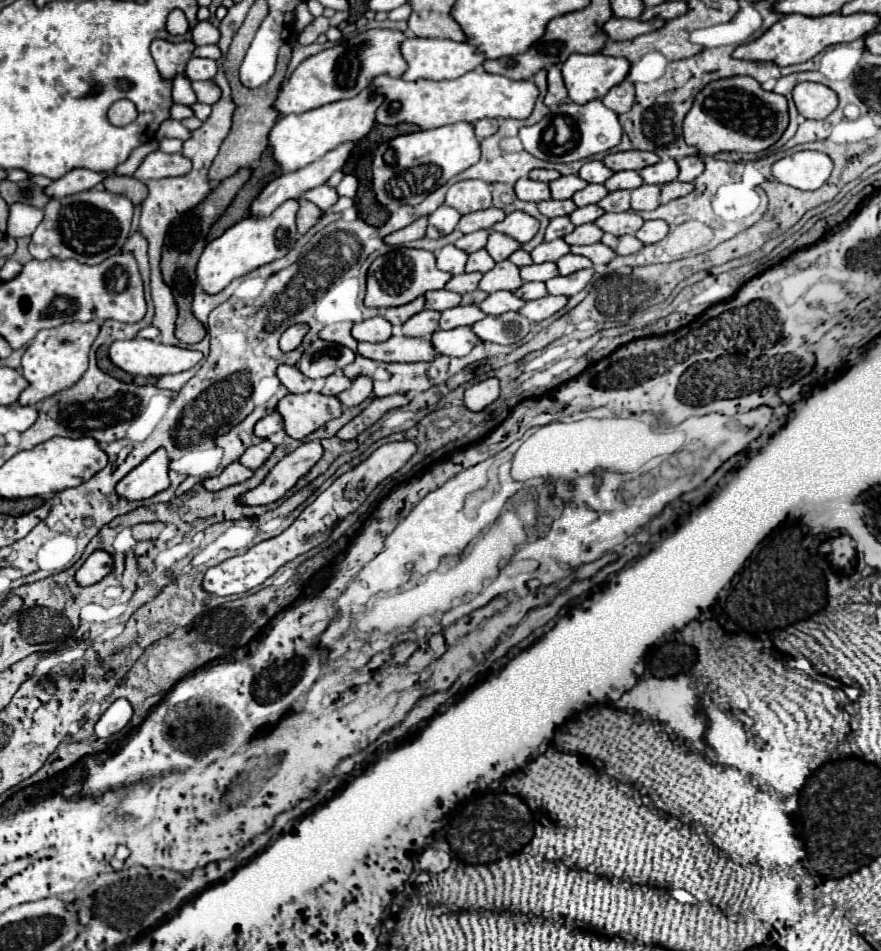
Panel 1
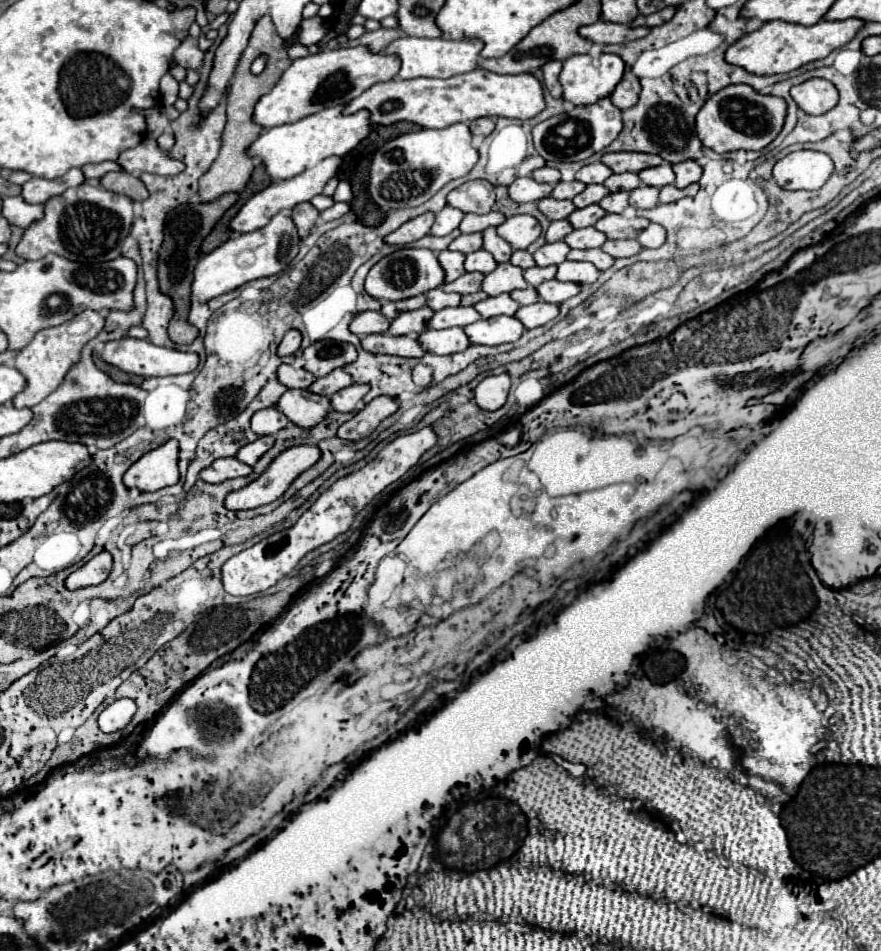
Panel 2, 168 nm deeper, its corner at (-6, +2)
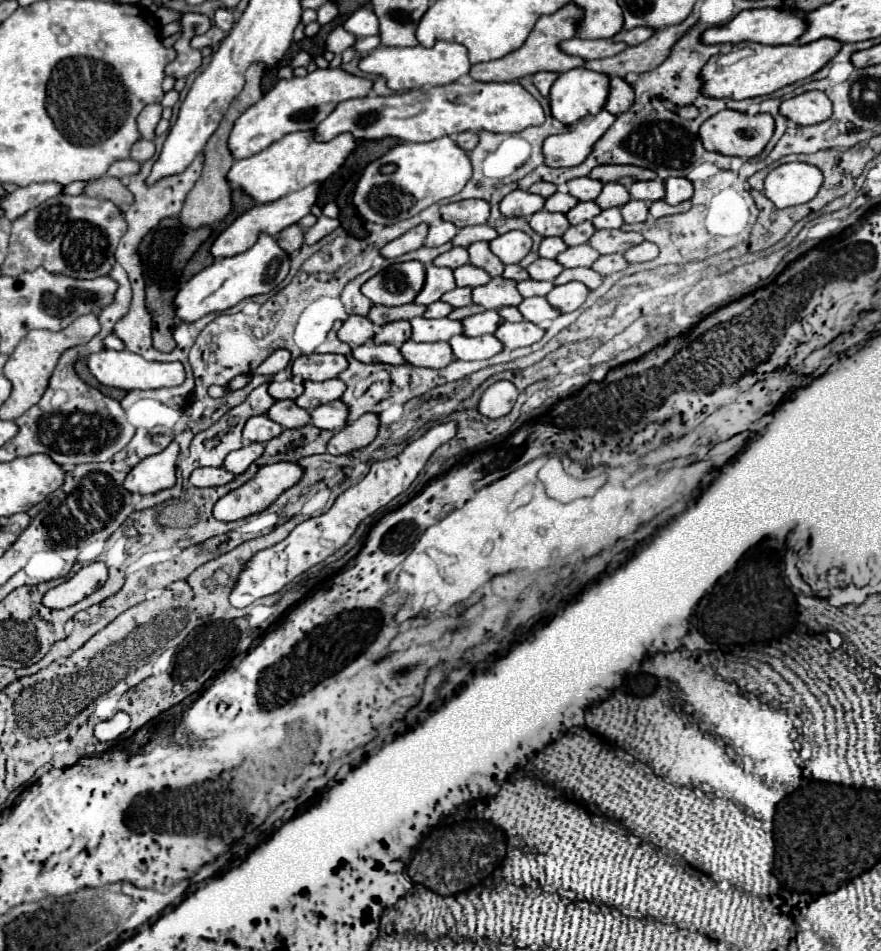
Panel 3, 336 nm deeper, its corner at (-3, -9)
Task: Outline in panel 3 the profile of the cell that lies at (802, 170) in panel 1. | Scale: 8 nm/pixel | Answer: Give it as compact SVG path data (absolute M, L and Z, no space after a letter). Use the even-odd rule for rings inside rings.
M805 162L777 166L765 178L765 196L777 208L799 206L813 200L823 184L823 172Z

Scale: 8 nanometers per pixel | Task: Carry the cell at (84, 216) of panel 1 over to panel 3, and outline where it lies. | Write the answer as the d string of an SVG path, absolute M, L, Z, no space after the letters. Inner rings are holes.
M85 194L49 198L13 222L9 254L1 272L5 276L19 276L43 266L49 272L61 272L73 278L105 276L113 270L115 250L125 228L123 212L109 200L97 200Z

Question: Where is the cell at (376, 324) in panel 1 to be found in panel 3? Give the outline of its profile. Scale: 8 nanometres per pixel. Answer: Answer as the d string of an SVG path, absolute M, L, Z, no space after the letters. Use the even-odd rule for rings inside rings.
M349 316L349 318L343 322L343 326L341 326L341 330L337 332L337 336L339 336L341 342L347 342L349 346L361 346L361 344L373 340L373 336L375 336L375 326L373 326L373 322L371 322L369 318L365 318L365 316Z

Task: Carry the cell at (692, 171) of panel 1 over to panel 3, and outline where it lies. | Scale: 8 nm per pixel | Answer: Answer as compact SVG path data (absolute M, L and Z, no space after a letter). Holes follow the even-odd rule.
M669 178L665 182L665 202L667 204L681 204L693 196L693 184L687 178Z

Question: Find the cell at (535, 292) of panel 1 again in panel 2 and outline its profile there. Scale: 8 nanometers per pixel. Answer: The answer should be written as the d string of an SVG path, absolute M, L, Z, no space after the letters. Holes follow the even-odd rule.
M528 287L528 289L522 289L522 291L512 291L510 297L514 301L518 301L520 305L532 305L532 303L538 301L538 293L536 293L534 287Z

